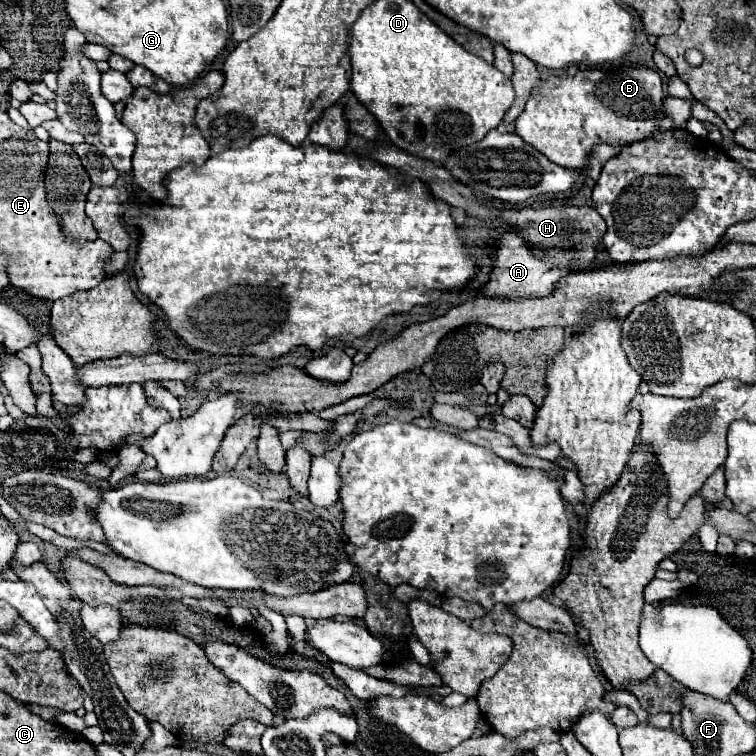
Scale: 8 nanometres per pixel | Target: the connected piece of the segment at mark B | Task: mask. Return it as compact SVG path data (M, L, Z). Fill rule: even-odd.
M630 64L610 72L588 68L580 70L574 78L552 76L536 86L514 126L516 134L550 158L550 162L582 170L588 166L592 146L600 142L612 146L616 146L616 142L624 142L626 146L652 138L658 130L658 120L664 116L662 100L662 80L652 68Z

